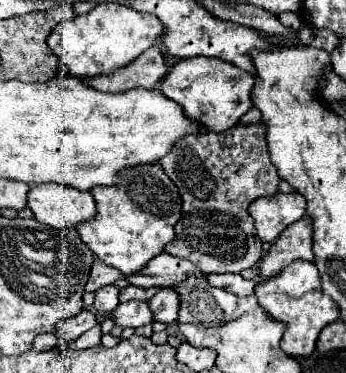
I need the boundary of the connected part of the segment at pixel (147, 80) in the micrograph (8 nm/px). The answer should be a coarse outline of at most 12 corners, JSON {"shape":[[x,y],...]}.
{"shape":[[150,47],[132,65],[86,79],[112,93],[154,89],[168,73],[160,47]]}

